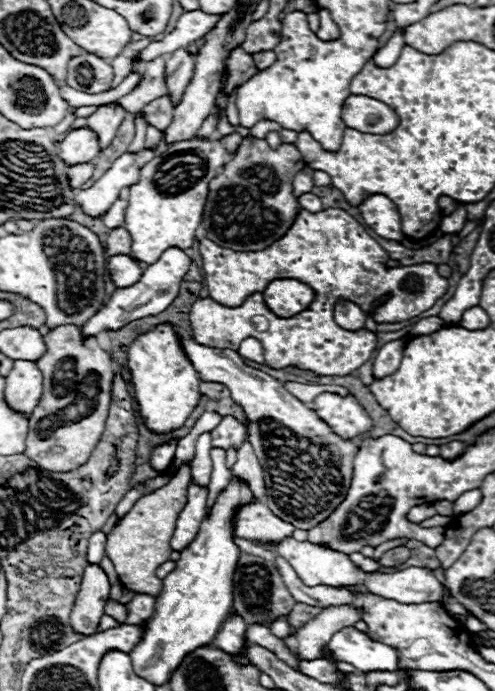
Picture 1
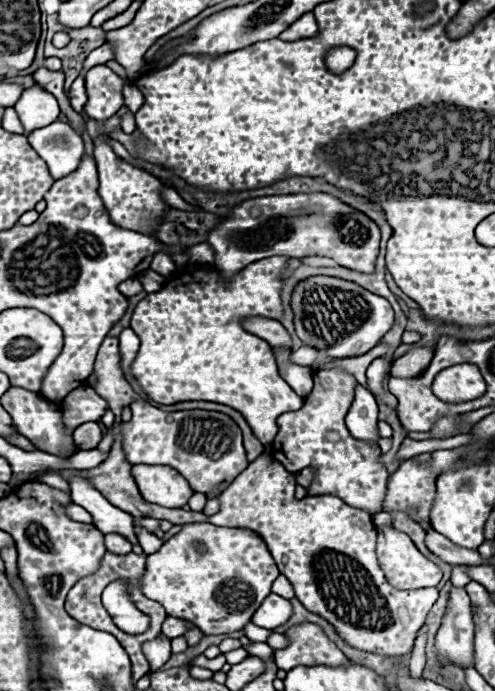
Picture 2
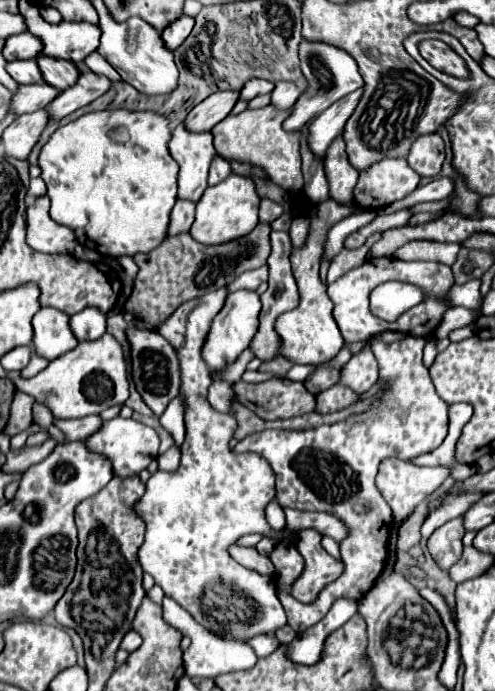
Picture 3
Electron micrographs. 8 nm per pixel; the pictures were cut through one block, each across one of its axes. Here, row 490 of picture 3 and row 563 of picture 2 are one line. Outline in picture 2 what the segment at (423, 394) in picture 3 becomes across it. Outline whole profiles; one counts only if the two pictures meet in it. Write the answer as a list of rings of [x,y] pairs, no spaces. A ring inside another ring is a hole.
[[[260,456],[250,462],[250,466],[220,494],[220,510],[210,516],[210,522],[216,526],[244,526],[256,530],[268,544],[268,550],[272,552],[280,572],[292,582],[296,598],[302,602],[302,606],[332,624],[336,634],[348,646],[382,656],[410,656],[414,638],[422,628],[426,614],[438,600],[438,590],[394,590],[394,586],[390,586],[382,576],[382,568],[376,558],[376,532],[370,512],[352,508],[332,494],[296,500],[296,485],[295,475],[286,472],[280,462]]]

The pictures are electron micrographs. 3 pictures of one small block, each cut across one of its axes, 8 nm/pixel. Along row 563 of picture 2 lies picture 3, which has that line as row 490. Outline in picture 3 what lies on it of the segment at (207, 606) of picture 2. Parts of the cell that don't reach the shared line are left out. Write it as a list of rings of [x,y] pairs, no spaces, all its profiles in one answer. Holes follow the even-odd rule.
[[[220,288],[218,292],[210,292],[198,300],[188,300],[186,304],[180,304],[170,318],[166,318],[162,324],[158,324],[158,332],[174,344],[178,358],[180,358],[180,370],[182,370],[182,388],[180,394],[186,402],[186,440],[182,444],[182,460],[176,472],[156,472],[146,482],[146,494],[136,504],[136,512],[146,522],[146,544],[142,544],[138,558],[144,568],[144,572],[152,574],[156,584],[164,590],[166,596],[174,598],[184,610],[192,614],[196,622],[202,626],[222,632],[226,636],[232,636],[236,640],[248,640],[256,634],[268,634],[276,632],[278,628],[286,626],[286,612],[276,596],[276,582],[272,576],[264,576],[258,572],[250,572],[248,568],[236,564],[228,556],[228,546],[234,544],[244,534],[262,534],[272,540],[284,540],[284,532],[272,530],[270,524],[264,518],[264,508],[270,500],[274,500],[274,472],[270,464],[256,454],[234,454],[228,446],[234,430],[236,420],[230,414],[216,412],[208,400],[206,392],[212,384],[210,370],[206,362],[200,356],[202,342],[208,334],[210,320],[220,312],[224,300],[228,296],[228,288]]]

